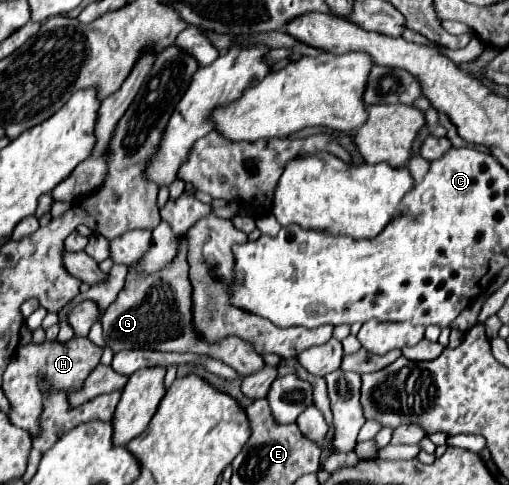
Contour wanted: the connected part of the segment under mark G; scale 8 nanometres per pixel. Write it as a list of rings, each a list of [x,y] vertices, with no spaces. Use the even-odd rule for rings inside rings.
[[[181,238],[181,248],[177,258],[167,264],[161,272],[151,276],[137,276],[131,272],[125,280],[123,290],[119,292],[117,300],[105,310],[101,316],[103,338],[105,346],[113,350],[113,354],[121,350],[163,350],[163,352],[191,352],[191,354],[209,354],[211,358],[221,358],[221,362],[229,362],[241,378],[261,370],[265,362],[253,350],[253,346],[237,336],[223,338],[221,342],[205,342],[193,328],[191,320],[191,282],[187,278],[189,264],[187,264],[187,240]]]

